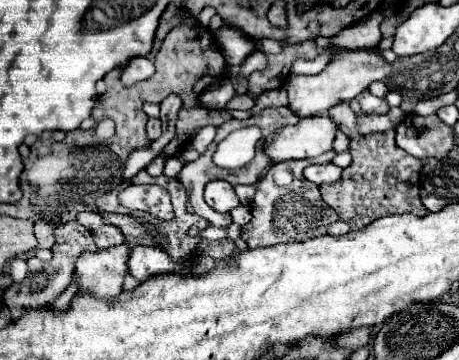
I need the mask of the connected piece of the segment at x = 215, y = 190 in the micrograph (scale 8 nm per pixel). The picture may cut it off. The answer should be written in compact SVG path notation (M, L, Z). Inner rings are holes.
M210 181L206 185L206 191L204 191L204 199L210 207L214 207L216 211L230 211L234 207L240 205L236 193L234 193L234 187L228 183L228 181Z

